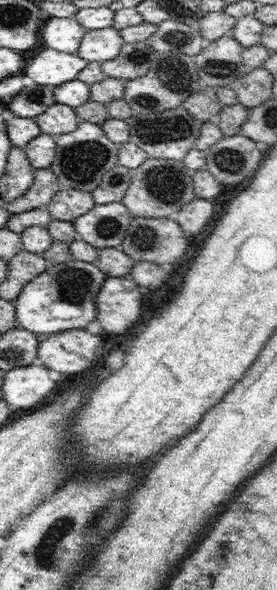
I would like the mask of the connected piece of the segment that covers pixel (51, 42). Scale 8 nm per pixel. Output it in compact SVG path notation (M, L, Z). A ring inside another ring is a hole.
M75 17L51 18L43 28L42 36L48 49L54 48L59 52L77 55L78 48L86 34L85 28Z

